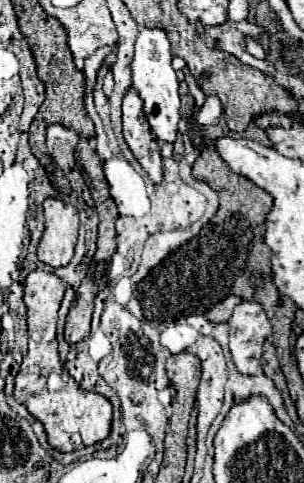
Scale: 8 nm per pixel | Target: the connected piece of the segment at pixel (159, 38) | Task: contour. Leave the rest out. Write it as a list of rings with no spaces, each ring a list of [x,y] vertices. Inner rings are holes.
[[[143,27],[135,41],[135,55],[131,61],[131,73],[133,73],[133,87],[139,91],[143,99],[143,111],[149,119],[149,125],[157,139],[163,141],[175,141],[177,135],[177,123],[179,123],[179,81],[175,75],[175,69],[171,67],[171,43],[165,33],[165,29],[149,29]]]

